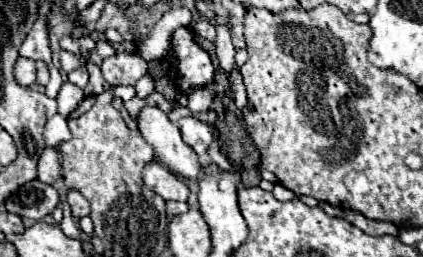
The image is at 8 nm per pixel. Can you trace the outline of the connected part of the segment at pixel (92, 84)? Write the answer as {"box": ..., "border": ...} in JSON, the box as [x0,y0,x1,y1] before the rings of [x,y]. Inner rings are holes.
{"box":[84,62,110,96],"border":[[[88,62],[88,74],[90,74],[90,80],[88,80],[88,86],[84,88],[84,94],[86,94],[86,96],[98,96],[98,94],[102,94],[104,90],[110,88],[108,82],[104,80],[100,68],[98,68],[96,64]]]}

